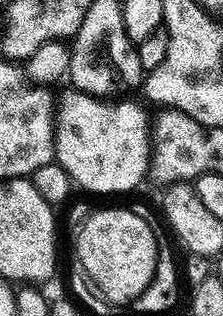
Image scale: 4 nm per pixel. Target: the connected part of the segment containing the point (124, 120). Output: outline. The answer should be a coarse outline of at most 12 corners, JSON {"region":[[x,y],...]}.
{"region":[[70,88],[53,156],[78,190],[129,193],[149,172],[140,100]]}

